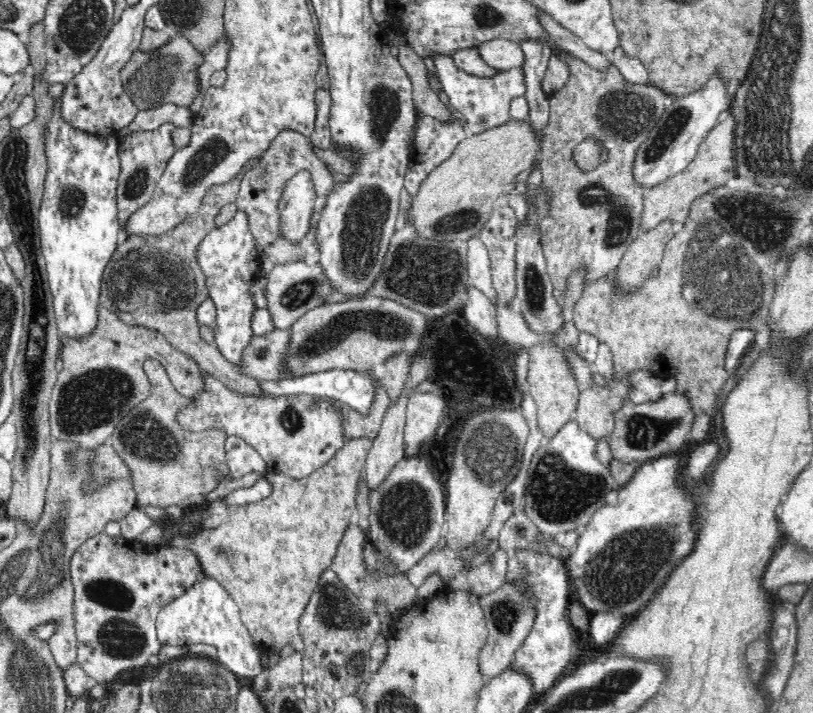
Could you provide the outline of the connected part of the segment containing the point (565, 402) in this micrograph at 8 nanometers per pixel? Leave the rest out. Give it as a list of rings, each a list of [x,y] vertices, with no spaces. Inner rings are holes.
[[[547,340],[529,348],[528,387],[530,395],[537,405],[537,420],[544,437],[553,436],[572,416],[576,410],[581,392],[575,379],[566,351],[556,341]],[[550,344],[550,346],[548,346]],[[556,344],[556,346],[554,346]]]

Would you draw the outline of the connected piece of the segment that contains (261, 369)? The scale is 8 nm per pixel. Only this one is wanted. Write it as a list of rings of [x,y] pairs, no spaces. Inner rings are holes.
[[[278,329],[268,335],[254,335],[251,344],[243,353],[243,362],[239,368],[241,374],[267,381],[280,378],[298,378],[300,375],[289,374],[283,370],[287,362],[287,353],[291,345],[291,333],[288,329]]]

